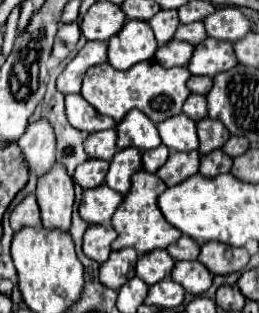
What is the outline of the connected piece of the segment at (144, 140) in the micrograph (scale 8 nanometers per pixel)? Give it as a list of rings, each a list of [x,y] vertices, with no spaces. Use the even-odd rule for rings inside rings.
[[[130,110],[124,120],[116,126],[118,130],[118,148],[138,148],[138,150],[152,150],[158,148],[160,136],[156,124],[148,120],[140,110]]]

